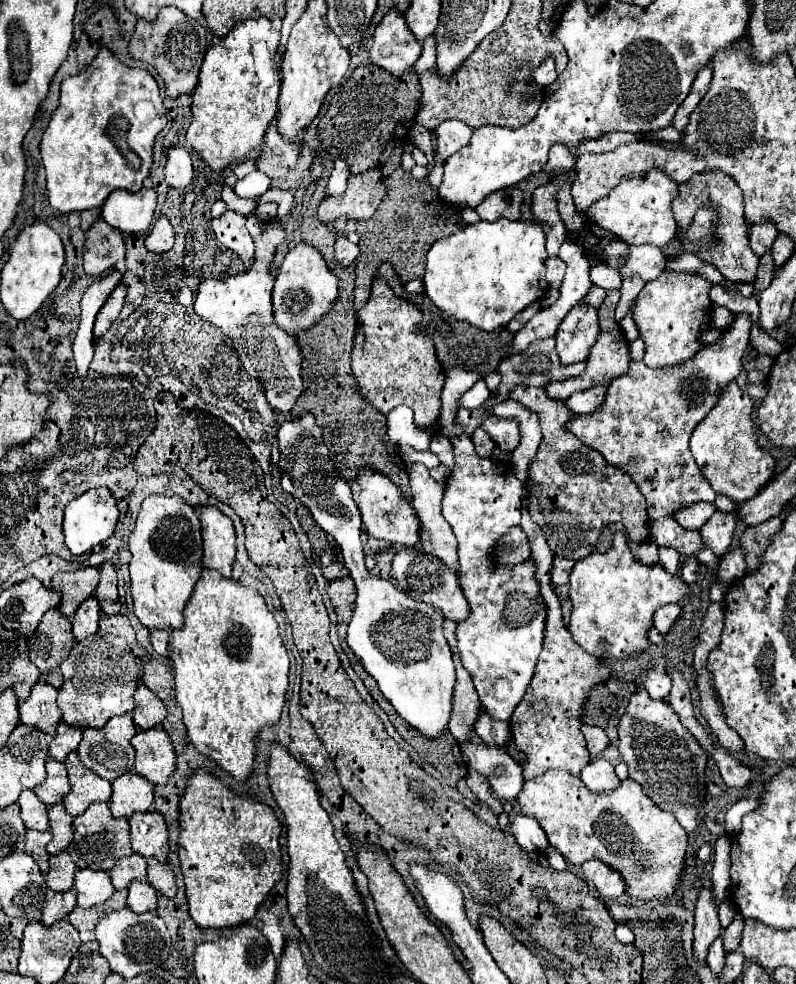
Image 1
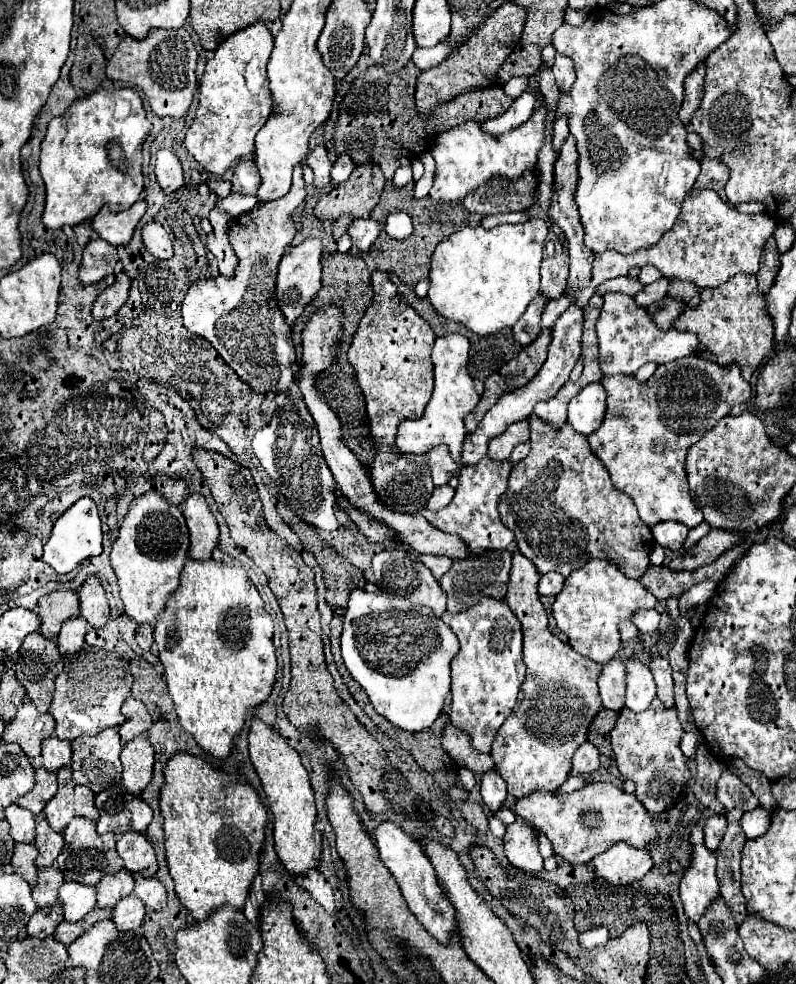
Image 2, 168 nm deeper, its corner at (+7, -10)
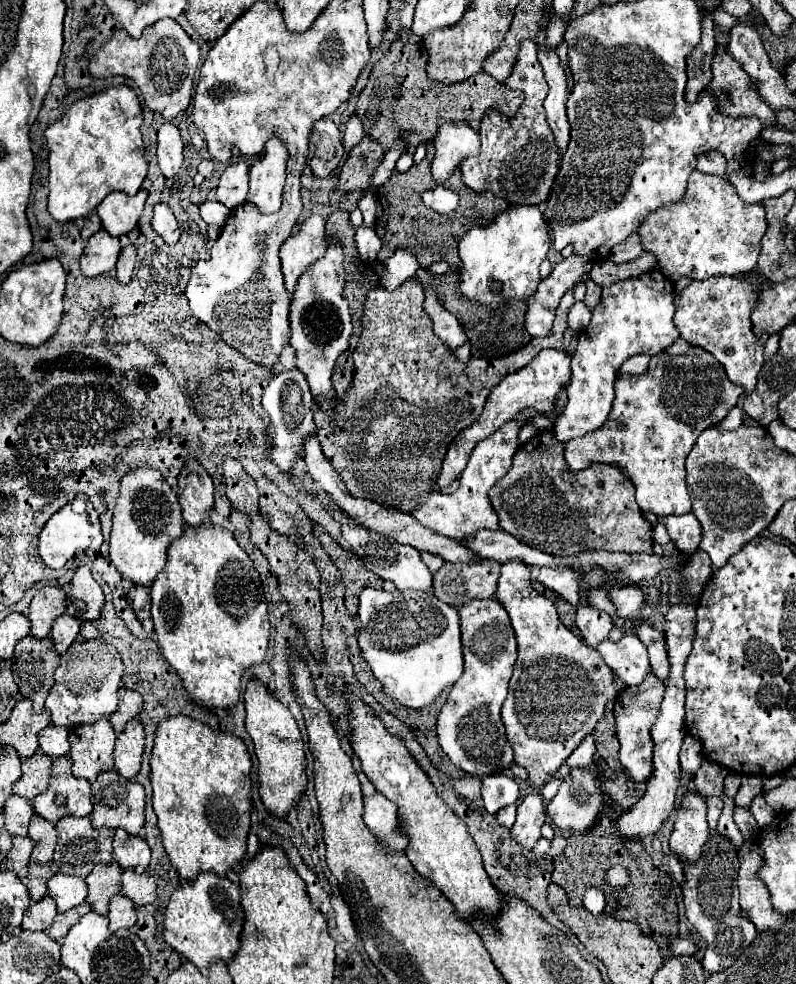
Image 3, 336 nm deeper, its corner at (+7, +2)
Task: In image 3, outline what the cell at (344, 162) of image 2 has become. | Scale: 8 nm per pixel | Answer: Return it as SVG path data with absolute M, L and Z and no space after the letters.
M351 114L349 122L347 122L347 126L345 126L343 146L345 146L347 150L351 150L357 142L361 142L361 138L363 138L363 136L365 136L365 132L363 132L363 122L359 120L359 116L357 116L357 114Z

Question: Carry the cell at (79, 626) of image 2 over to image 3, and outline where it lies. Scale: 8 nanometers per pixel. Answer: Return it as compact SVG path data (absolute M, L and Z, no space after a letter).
M69 614L59 616L53 622L53 630L51 630L51 638L53 638L55 650L59 654L63 654L73 644L73 640L77 638L77 634L79 634L79 622L75 618L71 618Z

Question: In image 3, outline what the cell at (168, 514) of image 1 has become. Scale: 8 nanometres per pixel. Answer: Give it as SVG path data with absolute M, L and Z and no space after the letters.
M137 468L121 478L117 506L113 514L113 532L109 540L109 558L115 568L137 582L151 586L153 578L165 568L169 542L183 534L183 516L175 492L155 468Z

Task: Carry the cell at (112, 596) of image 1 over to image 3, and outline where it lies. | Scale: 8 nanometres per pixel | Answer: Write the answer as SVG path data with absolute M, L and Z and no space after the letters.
M89 566L77 568L71 578L71 588L67 590L67 614L79 622L97 620L105 604L101 586L93 580Z

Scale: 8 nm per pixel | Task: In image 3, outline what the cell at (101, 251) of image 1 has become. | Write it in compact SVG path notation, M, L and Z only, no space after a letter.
M99 230L97 234L93 234L83 250L81 256L81 272L89 278L105 274L109 270L115 268L117 258L119 258L121 246L119 240L105 234L105 230Z

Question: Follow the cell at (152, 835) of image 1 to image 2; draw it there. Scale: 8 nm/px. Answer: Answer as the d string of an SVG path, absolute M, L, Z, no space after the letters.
M125 832L117 840L117 854L123 860L123 866L131 872L141 872L143 876L155 876L157 856L145 834Z

